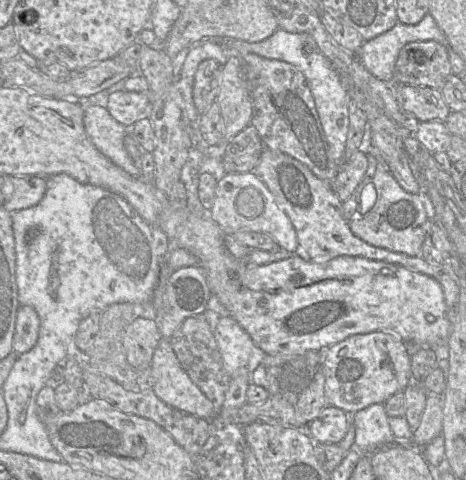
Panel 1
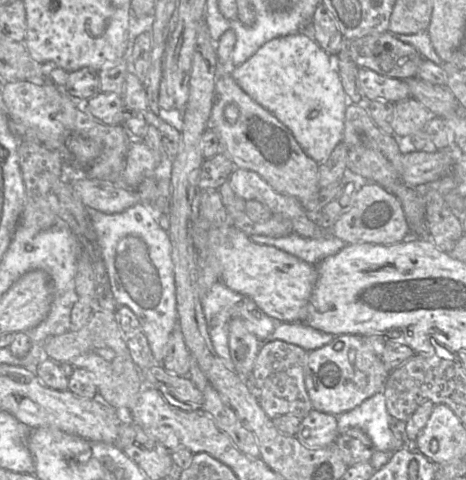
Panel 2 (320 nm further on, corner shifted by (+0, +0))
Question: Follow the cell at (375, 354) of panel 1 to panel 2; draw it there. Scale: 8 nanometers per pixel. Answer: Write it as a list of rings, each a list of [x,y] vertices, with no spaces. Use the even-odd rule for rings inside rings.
[[[343,334],[335,336],[330,343],[307,352],[305,386],[314,409],[339,416],[384,391],[389,373],[363,336]]]

